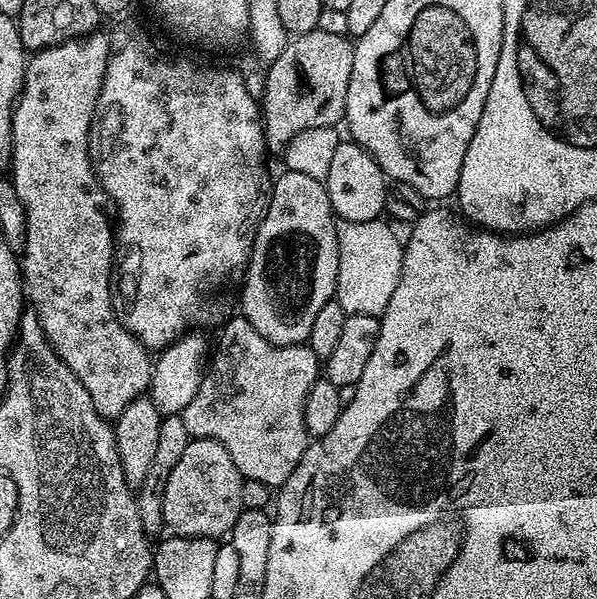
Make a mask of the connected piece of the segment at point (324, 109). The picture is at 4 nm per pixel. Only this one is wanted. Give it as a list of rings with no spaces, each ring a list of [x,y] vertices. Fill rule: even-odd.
[[[319,28],[288,40],[281,55],[266,66],[267,78],[263,81],[261,116],[268,150],[286,150],[287,144],[301,135],[301,131],[330,129],[346,118],[354,54],[350,36],[329,35],[329,31]]]

